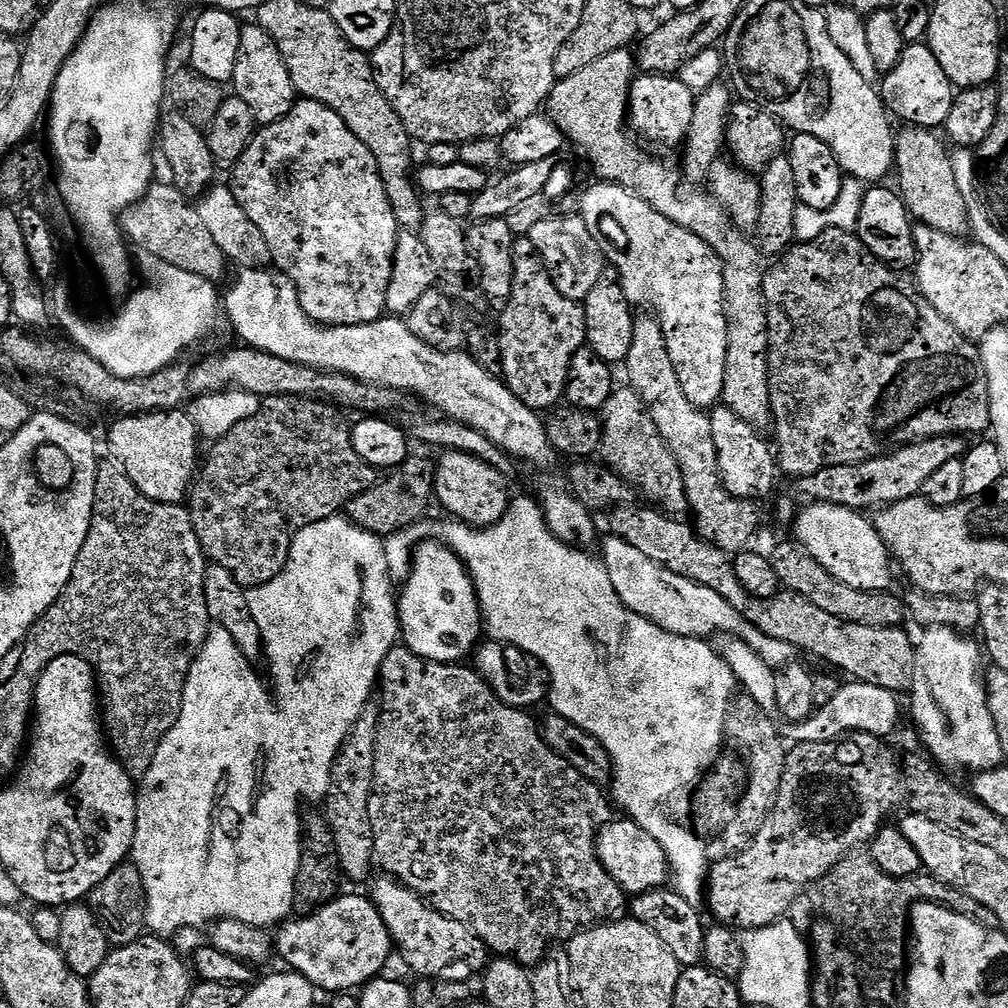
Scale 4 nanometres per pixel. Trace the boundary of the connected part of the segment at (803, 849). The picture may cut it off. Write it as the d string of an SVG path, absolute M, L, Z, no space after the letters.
M854 732L846 736L841 736L839 740L830 742L806 742L805 744L793 743L787 749L784 757L784 773L780 789L776 795L776 801L772 804L770 814L762 822L762 826L755 829L750 843L744 851L739 854L729 855L729 860L720 860L711 865L706 881L706 905L717 916L719 923L724 926L731 926L736 930L751 930L753 928L765 928L775 924L778 920L783 920L789 915L788 911L792 908L792 903L800 895L807 893L810 886L815 885L817 880L821 880L838 861L843 860L845 856L855 853L859 844L867 845L873 838L879 834L881 828L885 827L888 815L895 810L899 804L902 804L902 797L906 792L906 776L902 771L901 757L896 757L896 752L892 748L887 748L885 741L874 734L865 732Z

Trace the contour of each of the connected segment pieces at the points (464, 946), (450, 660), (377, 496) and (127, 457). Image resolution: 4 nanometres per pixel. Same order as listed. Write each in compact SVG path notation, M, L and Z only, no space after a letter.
M384 874L371 881L370 899L375 904L378 914L382 914L382 922L386 922L386 930L390 936L398 956L412 972L425 976L425 981L462 982L472 976L480 976L488 967L490 953L487 946L462 922L454 922L437 908L431 908L417 892L411 892L404 884Z
M425 540L411 553L408 579L398 592L398 611L403 647L409 648L415 656L420 656L433 664L459 664L467 661L467 656L469 659L481 643L480 600L476 597L476 587L472 584L472 576L460 557L436 540Z
M415 456L405 460L399 468L389 471L388 480L381 479L370 490L358 494L358 498L350 498L346 509L348 519L362 530L381 538L423 521L434 501L434 464L431 459L428 461Z
M184 410L142 412L138 416L121 415L108 432L108 452L117 468L134 482L146 498L163 504L183 505L198 475L201 437Z

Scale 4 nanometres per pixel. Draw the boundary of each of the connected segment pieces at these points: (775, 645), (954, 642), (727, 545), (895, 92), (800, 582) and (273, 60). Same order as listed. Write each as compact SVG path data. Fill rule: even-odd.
M608 534L604 540L604 569L610 574L610 582L614 582L614 590L618 598L634 614L654 622L654 626L662 626L670 634L679 636L698 636L713 638L719 632L728 638L745 640L754 651L773 669L779 670L786 664L793 663L794 649L790 642L780 642L759 632L753 624L748 622L722 594L714 594L710 586L698 586L690 582L690 578L682 578L682 574L674 574L658 562L650 562L646 554L641 554L622 538Z
M932 626L927 629L928 632L921 640L918 640L916 644L916 661L914 662L914 682L912 683L912 690L910 693L910 699L912 699L912 716L916 719L916 728L920 731L920 740L925 744L927 755L931 757L933 761L941 769L949 770L948 768L969 768L969 773L975 774L978 772L985 772L991 768L1001 767L1003 756L1006 756L1006 749L1002 746L1000 741L1000 732L997 730L994 724L994 718L990 714L988 709L988 689L985 681L982 679L982 668L980 672L980 650L982 654L982 648L972 641L967 635L961 634L953 630L952 628L941 628L939 626Z
M637 315L634 319L634 338L630 342L630 354L626 361L627 383L648 406L648 413L658 426L658 434L670 446L678 466L682 470L682 482L686 482L686 498L691 523L702 539L718 546L729 554L745 551L752 535L760 528L761 505L754 500L734 498L722 482L718 470L718 450L714 450L714 430L711 415L703 408L696 408L682 390L674 362L670 362L670 350L666 350L666 338L660 321L655 315Z
M924 42L905 47L902 58L898 58L898 66L883 73L878 91L884 107L897 121L900 119L905 125L933 130L943 129L954 99L954 89L950 78L946 78L946 70L942 70L938 58L934 58Z
M795 542L780 544L773 552L770 559L774 566L774 574L778 574L781 585L789 592L802 594L802 598L810 598L814 606L826 610L826 614L834 614L834 618L842 618L846 622L858 622L858 626L874 626L875 628L898 628L906 620L906 604L903 599L892 596L891 591L867 592L854 590L854 586L846 586L846 582L838 582L830 570L822 570L814 558L805 548Z
M255 22L245 23L240 29L238 62L234 62L230 84L231 87L236 87L233 88L234 95L242 98L246 106L250 106L256 123L260 126L286 118L298 99L290 70L286 70L286 62L282 62L282 54L278 46L274 46L274 38L270 38L270 34L266 34L266 30L262 30L262 26Z

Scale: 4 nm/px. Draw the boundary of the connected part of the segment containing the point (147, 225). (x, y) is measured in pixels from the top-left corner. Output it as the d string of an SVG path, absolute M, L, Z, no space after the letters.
M171 182L153 183L147 194L121 216L120 227L133 249L141 248L153 261L161 260L178 266L178 270L190 270L190 274L198 274L198 278L220 282L224 271L230 268L229 260L214 242L210 230L206 230L197 205Z

